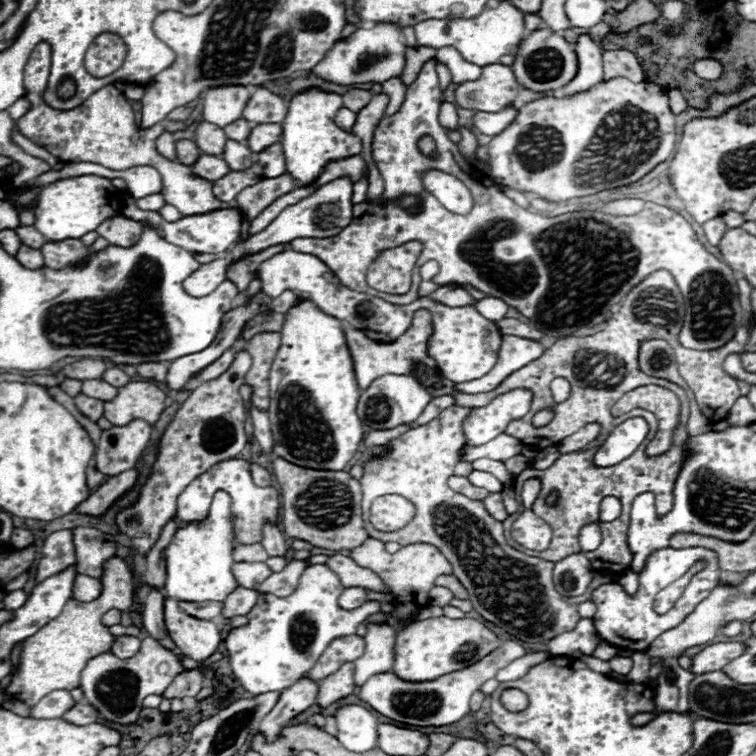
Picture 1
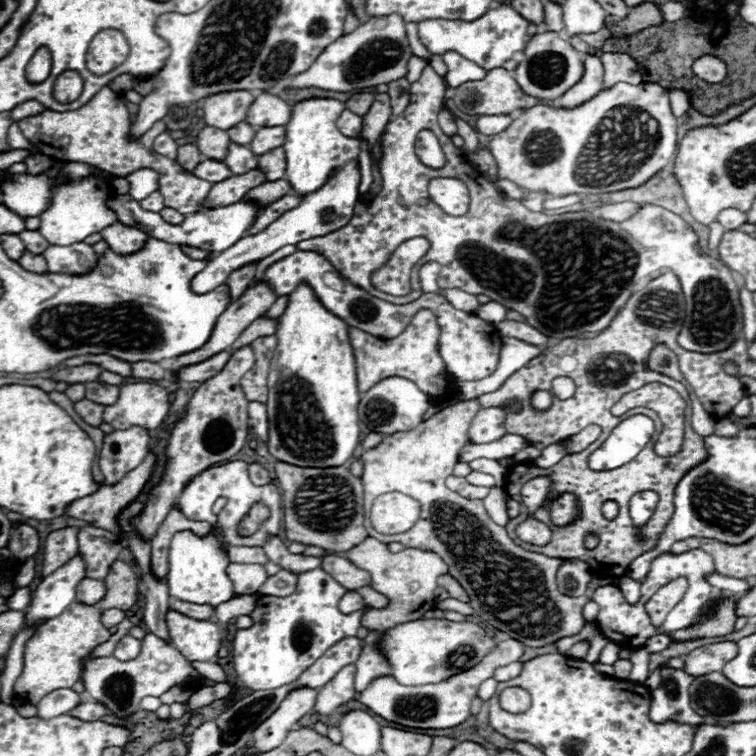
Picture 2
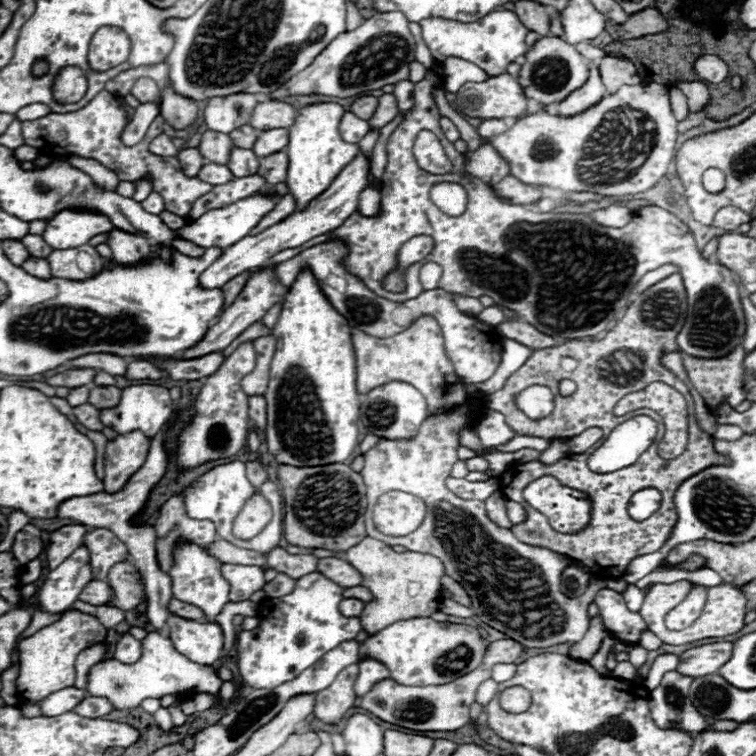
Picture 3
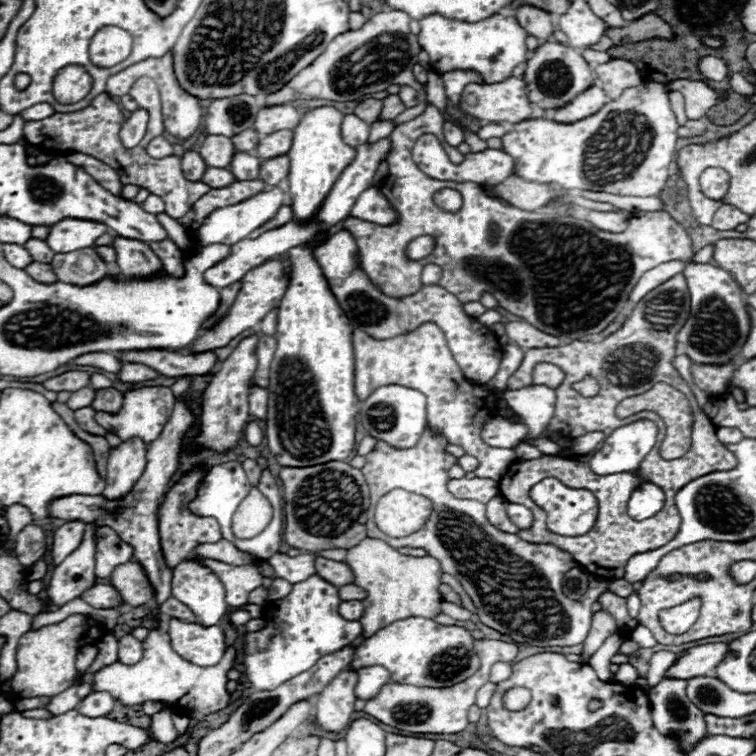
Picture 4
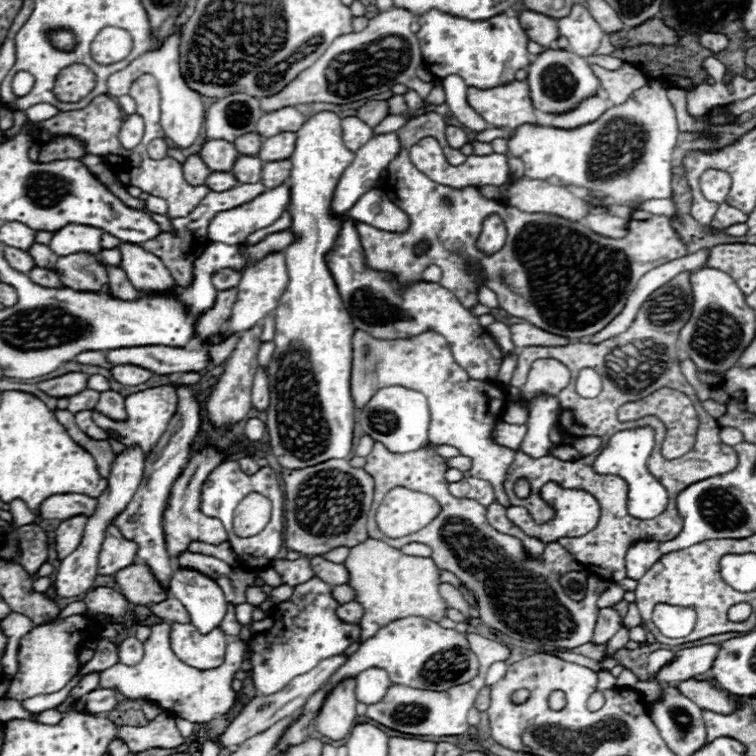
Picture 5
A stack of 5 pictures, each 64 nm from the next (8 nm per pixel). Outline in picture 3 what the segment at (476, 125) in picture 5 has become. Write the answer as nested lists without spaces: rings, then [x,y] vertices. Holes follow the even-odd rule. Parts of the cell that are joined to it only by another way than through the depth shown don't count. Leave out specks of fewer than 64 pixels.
[[[446,60],[444,64],[444,72],[442,72],[442,82],[444,82],[444,88],[452,94],[456,94],[462,84],[466,82],[482,82],[486,80],[486,72],[482,72],[478,66],[466,62],[466,60]]]

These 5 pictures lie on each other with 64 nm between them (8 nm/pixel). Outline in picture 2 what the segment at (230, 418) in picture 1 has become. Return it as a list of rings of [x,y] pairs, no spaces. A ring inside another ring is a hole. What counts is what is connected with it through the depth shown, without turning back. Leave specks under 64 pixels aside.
[[[250,346],[238,348],[226,368],[218,372],[218,376],[212,376],[200,388],[194,392],[192,400],[188,402],[186,416],[174,426],[168,448],[166,448],[166,468],[160,484],[148,494],[148,502],[144,512],[134,520],[136,532],[140,532],[146,538],[152,538],[160,526],[160,522],[166,518],[170,506],[178,500],[184,484],[212,466],[214,462],[230,460],[234,454],[238,454],[246,440],[248,440],[248,400],[244,392],[240,390],[240,378],[254,366],[254,352]]]

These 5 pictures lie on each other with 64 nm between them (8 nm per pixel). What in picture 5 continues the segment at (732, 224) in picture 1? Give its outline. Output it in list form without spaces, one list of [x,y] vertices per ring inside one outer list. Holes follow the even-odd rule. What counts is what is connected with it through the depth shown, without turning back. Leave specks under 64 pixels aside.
[[[720,204],[718,212],[716,212],[714,220],[712,220],[712,226],[714,228],[728,228],[732,224],[742,224],[746,220],[748,220],[748,216],[744,212],[736,210],[736,208],[730,208],[728,204]]]

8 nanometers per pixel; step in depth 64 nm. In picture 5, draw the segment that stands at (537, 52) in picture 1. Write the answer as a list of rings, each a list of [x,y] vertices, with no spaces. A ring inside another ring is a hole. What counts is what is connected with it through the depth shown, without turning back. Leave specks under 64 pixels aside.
[[[544,50],[530,66],[528,66],[528,86],[532,102],[538,110],[546,114],[562,114],[574,110],[582,100],[600,92],[600,82],[594,76],[590,64],[566,50]]]

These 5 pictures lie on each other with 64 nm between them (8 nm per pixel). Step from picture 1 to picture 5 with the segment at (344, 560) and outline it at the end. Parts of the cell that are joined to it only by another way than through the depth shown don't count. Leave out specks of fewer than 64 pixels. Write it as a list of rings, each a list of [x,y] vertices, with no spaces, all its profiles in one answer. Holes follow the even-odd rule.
[[[316,556],[310,560],[310,566],[314,570],[314,576],[324,580],[330,586],[348,584],[348,570],[344,564],[334,564],[334,562],[324,560],[322,556]]]

